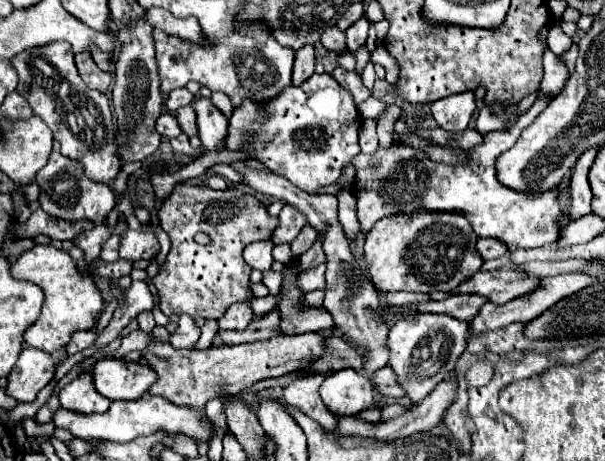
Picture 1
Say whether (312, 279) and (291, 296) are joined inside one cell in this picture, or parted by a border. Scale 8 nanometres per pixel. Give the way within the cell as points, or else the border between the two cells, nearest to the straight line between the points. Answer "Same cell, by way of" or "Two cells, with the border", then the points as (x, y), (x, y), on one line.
Two cells, with the border (296, 277), (296, 287), (298, 287), (300, 291), (304, 293)

